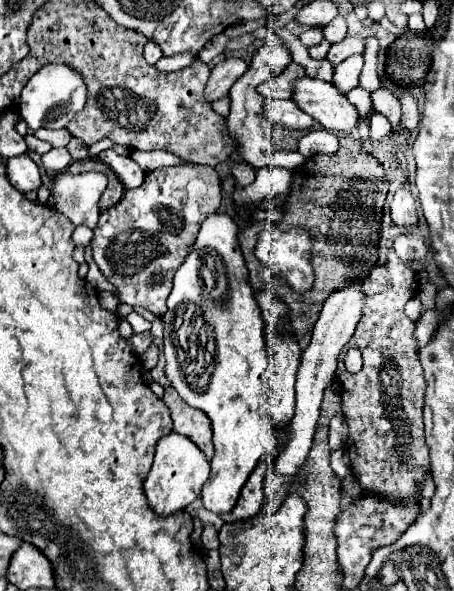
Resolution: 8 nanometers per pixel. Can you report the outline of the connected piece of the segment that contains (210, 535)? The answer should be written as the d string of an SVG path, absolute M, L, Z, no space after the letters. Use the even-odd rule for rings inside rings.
M207 524L203 534L201 534L201 540L203 540L203 546L205 548L219 548L219 540L217 540L217 530L213 524Z

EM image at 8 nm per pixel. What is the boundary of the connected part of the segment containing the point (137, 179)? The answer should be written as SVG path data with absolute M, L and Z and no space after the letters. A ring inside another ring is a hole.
M105 150L97 156L103 164L107 164L117 178L121 180L121 184L125 188L137 188L139 184L143 184L145 172L141 170L141 166L137 162L133 162L129 156L121 156L115 150Z

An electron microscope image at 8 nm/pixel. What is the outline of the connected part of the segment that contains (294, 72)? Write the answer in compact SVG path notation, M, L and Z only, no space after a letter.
M293 62L283 74L279 74L279 76L263 82L263 84L257 88L257 92L263 92L265 98L281 98L281 100L283 100L283 98L291 98L291 88L293 88L291 84L297 82L301 76L303 76L301 66Z

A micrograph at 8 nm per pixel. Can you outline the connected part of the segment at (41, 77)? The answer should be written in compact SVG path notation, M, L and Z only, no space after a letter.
M47 64L43 66L37 74L31 76L27 86L21 92L21 102L19 102L19 116L21 120L31 128L65 128L71 116L79 112L85 106L87 100L87 88L83 78L69 66L65 64Z

